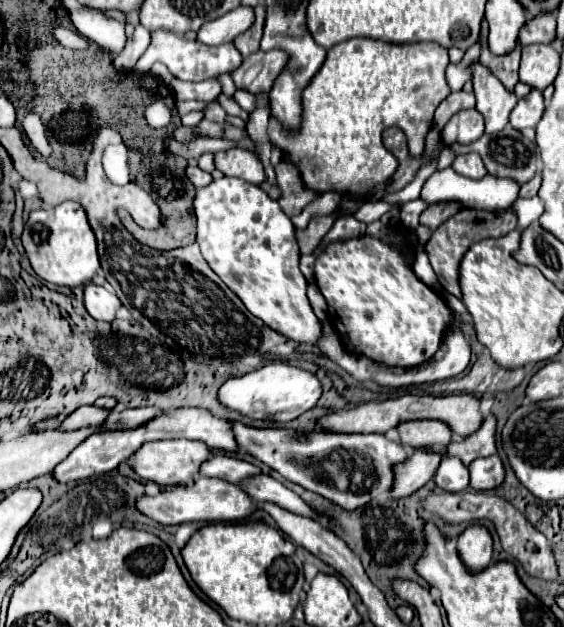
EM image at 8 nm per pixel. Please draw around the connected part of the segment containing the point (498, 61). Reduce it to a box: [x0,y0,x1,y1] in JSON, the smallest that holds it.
[480,19,520,91]

